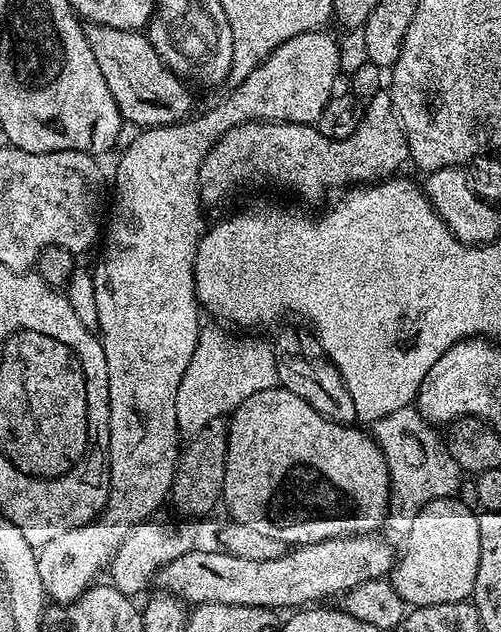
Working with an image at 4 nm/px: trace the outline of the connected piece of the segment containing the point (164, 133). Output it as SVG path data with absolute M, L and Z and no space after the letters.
M320 29L312 30L310 32L304 32L303 35L294 35L294 39L286 39L286 43L279 45L261 65L254 67L254 71L250 71L250 75L246 75L246 79L231 90L232 94L229 97L222 98L213 109L208 109L205 113L200 114L197 112L191 119L175 121L173 125L159 125L153 129L145 129L137 132L137 137L125 147L124 154L121 155L120 162L116 165L116 206L112 209L112 222L109 225L107 222L106 232L102 237L104 250L101 251L100 258L96 261L96 267L94 266L91 270L95 302L97 303L98 309L98 336L100 338L100 344L104 346L106 371L108 372L108 406L110 407L110 423L108 424L110 427L110 435L108 436L108 503L104 512L95 521L90 521L88 524L77 529L71 529L66 535L58 535L58 539L50 539L50 543L39 546L36 555L38 579L42 579L44 596L49 602L67 603L69 601L76 601L87 589L91 589L93 585L97 584L99 577L96 576L100 572L103 574L109 568L110 564L112 564L112 557L118 551L119 545L123 543L124 537L131 532L133 526L149 520L155 514L152 512L163 501L165 504L169 500L172 492L174 471L176 470L176 458L178 456L178 450L182 445L182 437L176 425L175 396L178 394L178 387L179 383L182 382L182 375L185 374L186 367L190 363L190 357L198 344L199 333L202 328L202 322L200 322L202 309L196 300L196 271L194 268L198 230L201 228L200 164L206 159L206 155L211 151L212 146L215 145L218 138L226 131L230 131L238 125L247 125L249 123L294 123L295 125L310 125L316 122L318 115L322 113L322 107L326 107L326 103L334 96L334 90L337 88L337 86L335 87L336 77L339 78L341 76L339 44L334 37L332 39L324 32L326 31Z

